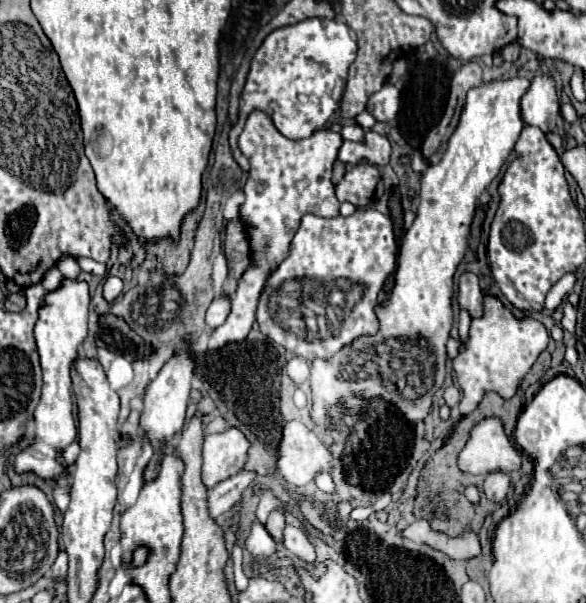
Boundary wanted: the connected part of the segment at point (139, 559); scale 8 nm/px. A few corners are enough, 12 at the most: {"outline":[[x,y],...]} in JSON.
{"outline":[[139,546],[129,560],[131,566],[143,566],[149,558],[149,548]]}

